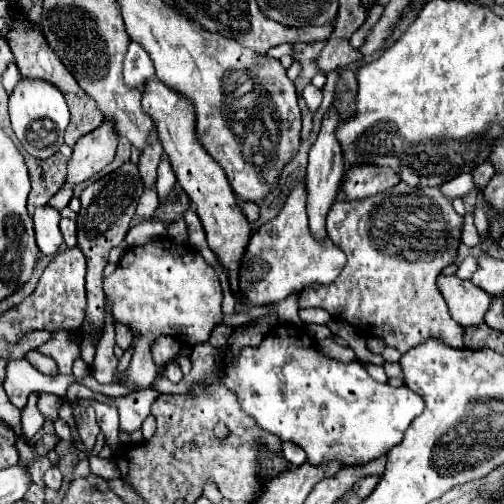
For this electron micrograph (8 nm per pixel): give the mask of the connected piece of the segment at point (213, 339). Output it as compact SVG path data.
M218 325L216 326L211 335L209 342L212 344L215 348L219 349L226 345L228 338L234 332L234 329L236 329L239 326L231 326L231 325Z

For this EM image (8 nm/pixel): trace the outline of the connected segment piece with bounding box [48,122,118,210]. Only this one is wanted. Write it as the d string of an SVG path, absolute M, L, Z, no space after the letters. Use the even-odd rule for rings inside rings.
M104 122L100 128L88 134L88 138L80 138L66 166L66 184L58 190L58 194L50 198L48 206L62 210L70 202L74 186L86 182L114 160L116 146L118 146L118 136L114 134L110 122Z

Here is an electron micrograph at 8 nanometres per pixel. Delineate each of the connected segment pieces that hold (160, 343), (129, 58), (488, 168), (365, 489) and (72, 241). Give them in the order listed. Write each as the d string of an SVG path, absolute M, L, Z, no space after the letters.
M160 336L152 342L150 346L150 354L152 354L152 360L154 364L162 370L162 366L174 358L174 354L178 354L180 350L180 342L174 340L172 336Z
M130 42L128 54L124 60L124 80L128 86L142 86L146 78L154 76L152 60L148 58L148 52L138 42Z
M486 160L486 162L482 162L480 166L476 166L476 170L474 170L474 182L476 182L476 188L484 188L486 184L488 184L488 180L494 176L494 166L490 164L490 160Z
M366 476L366 478L362 478L362 480L358 480L356 484L354 484L354 494L360 498L360 500L364 500L372 490L374 490L374 486L378 484L378 476Z
M62 218L60 220L60 230L62 230L62 236L64 236L64 244L68 248L74 248L76 246L76 224L74 224L74 220Z

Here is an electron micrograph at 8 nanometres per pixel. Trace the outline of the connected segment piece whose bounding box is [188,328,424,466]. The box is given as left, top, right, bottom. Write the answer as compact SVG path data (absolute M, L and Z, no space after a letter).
M304 328L270 330L260 346L242 348L238 356L224 362L220 376L206 376L198 384L192 384L188 394L196 386L212 386L214 382L228 386L228 390L236 394L242 410L254 418L262 430L276 434L280 440L298 444L312 466L320 466L330 460L336 460L342 466L354 466L388 454L388 450L404 438L404 430L410 422L424 412L424 400L416 392L408 390L408 386L394 388L390 384L376 382L368 374L364 362L340 362L328 358L320 354L314 344L316 340Z

